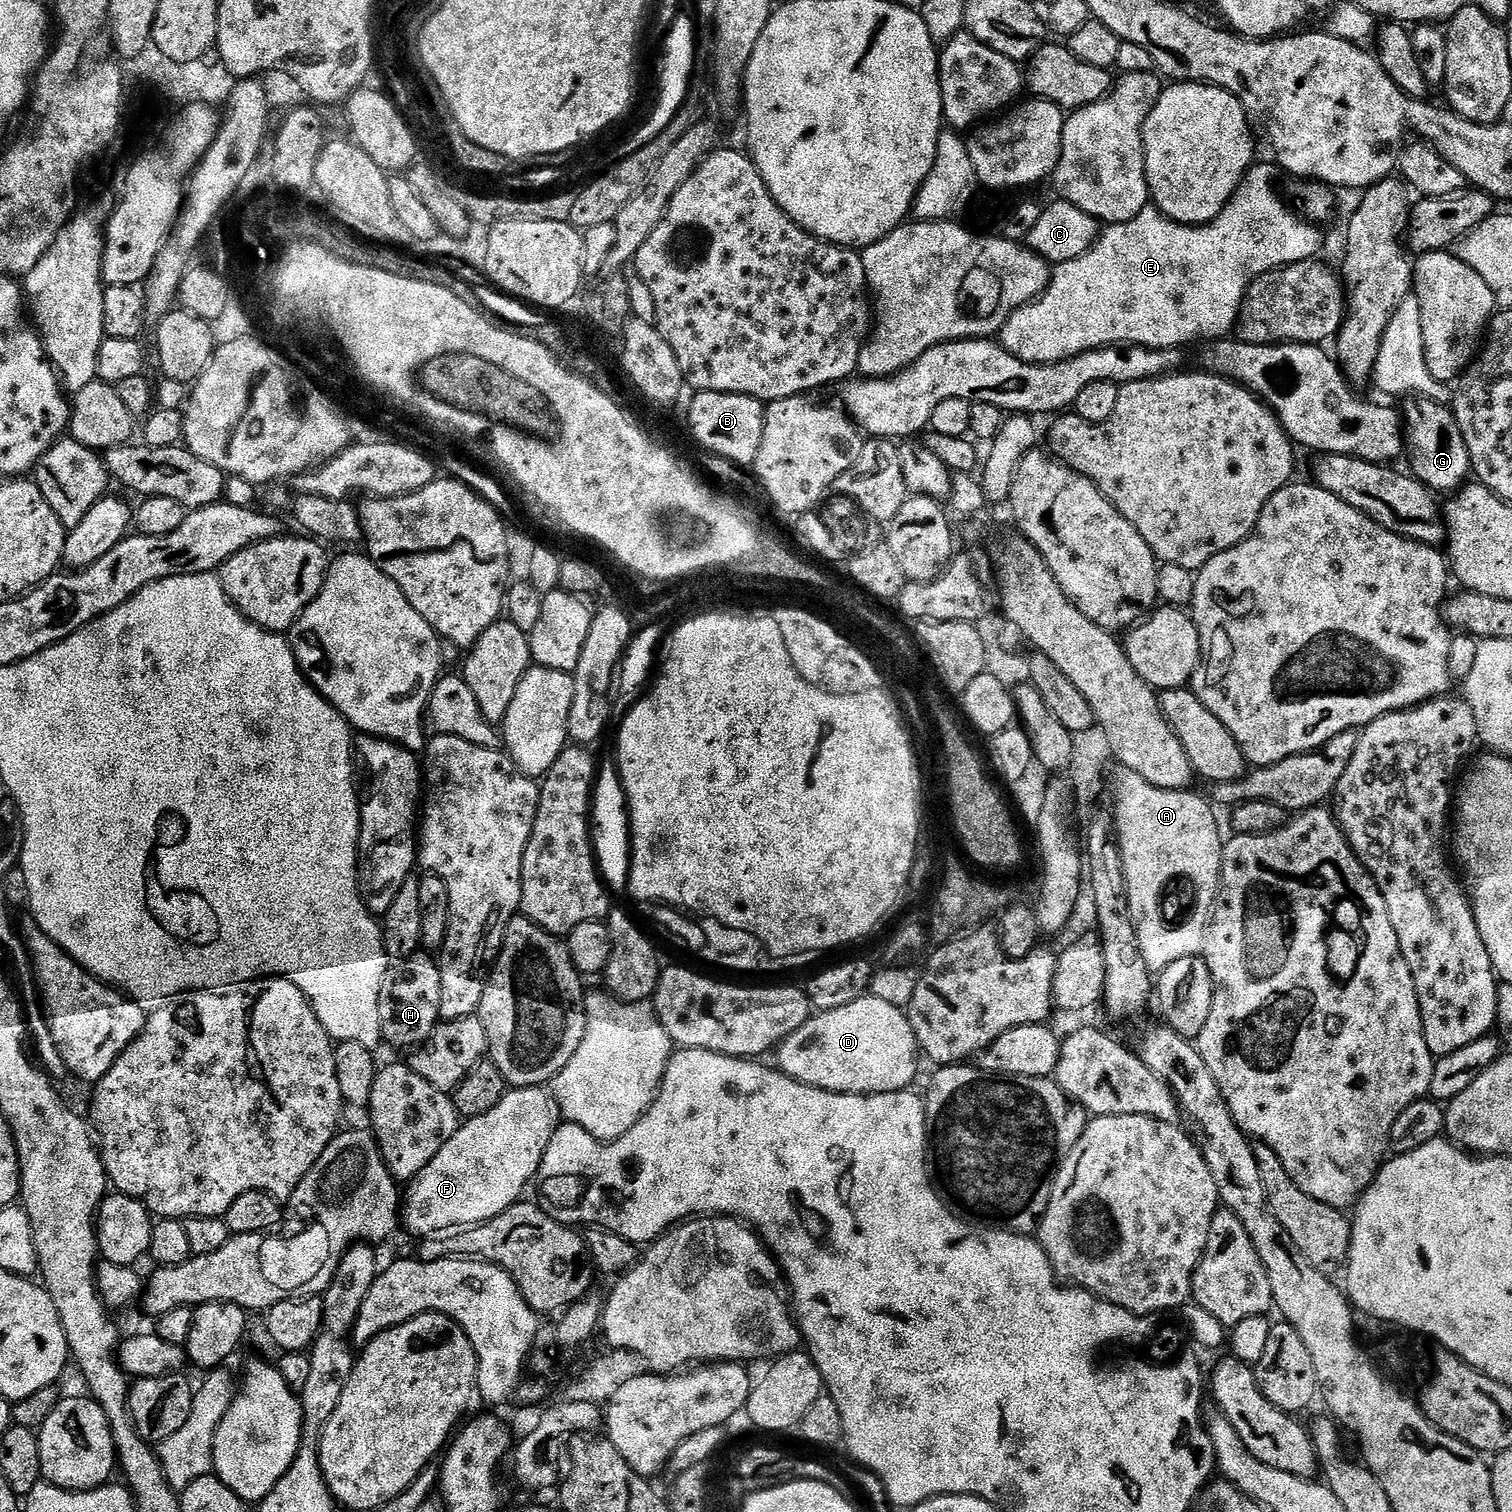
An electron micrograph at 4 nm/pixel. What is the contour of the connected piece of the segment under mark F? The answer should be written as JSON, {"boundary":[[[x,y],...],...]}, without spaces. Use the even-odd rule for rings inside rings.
{"boundary":[[[543,1087],[512,1088],[505,1094],[495,1108],[486,1110],[486,1114],[478,1114],[472,1120],[464,1120],[457,1127],[456,1133],[448,1139],[430,1158],[430,1162],[407,1185],[402,1196],[402,1224],[408,1227],[412,1236],[432,1238],[437,1234],[448,1234],[453,1230],[463,1230],[473,1224],[484,1224],[505,1212],[521,1199],[528,1179],[535,1177],[540,1171],[540,1163],[544,1157],[544,1148],[554,1131],[552,1124],[554,1104],[549,1093]],[[496,1115],[501,1116],[500,1124],[508,1132],[500,1132],[496,1136]]]}

